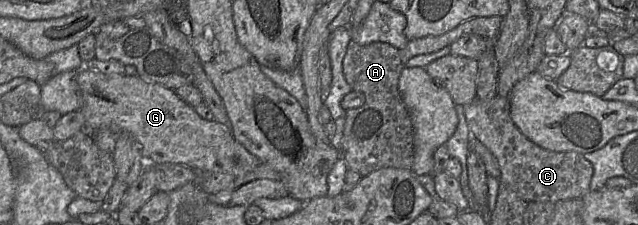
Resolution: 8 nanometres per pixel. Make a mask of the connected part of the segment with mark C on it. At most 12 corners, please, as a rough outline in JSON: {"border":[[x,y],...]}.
{"border":[[510,98],[464,106],[470,137],[499,181],[527,202],[582,198],[593,165],[544,149],[510,116]]}

